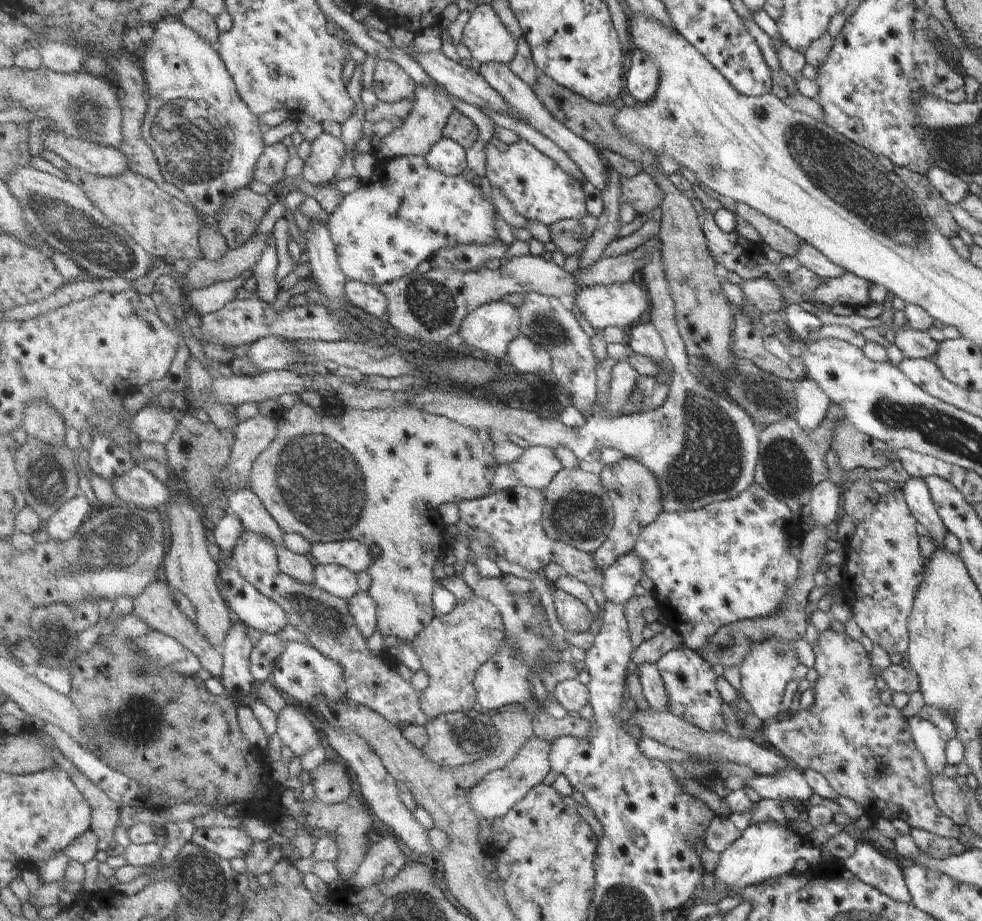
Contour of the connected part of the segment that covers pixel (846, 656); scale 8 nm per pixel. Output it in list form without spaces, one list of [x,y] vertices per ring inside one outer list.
[[[826,629],[817,636],[812,652],[812,668],[817,673],[817,679],[811,686],[813,705],[806,710],[799,708],[785,720],[761,724],[761,743],[771,744],[799,772],[810,769],[823,776],[838,797],[846,797],[859,804],[872,822],[879,818],[903,821],[910,828],[922,829],[945,839],[959,840],[961,834],[958,829],[939,812],[932,800],[931,776],[911,743],[901,711],[880,702],[868,654],[861,644],[848,638],[845,633],[837,634]]]

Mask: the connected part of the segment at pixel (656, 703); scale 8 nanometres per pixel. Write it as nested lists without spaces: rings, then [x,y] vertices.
[[[646,663],[638,669],[644,697],[650,708],[661,713],[670,711],[669,694],[656,664]]]

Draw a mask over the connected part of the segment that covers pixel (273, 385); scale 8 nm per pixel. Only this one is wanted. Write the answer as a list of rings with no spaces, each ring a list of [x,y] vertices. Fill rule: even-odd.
[[[659,233],[643,243],[646,244],[649,256],[644,264],[643,276],[652,301],[650,320],[665,342],[674,374],[670,381],[667,401],[663,407],[656,410],[623,414],[619,417],[607,417],[604,413],[591,415],[583,428],[573,429],[559,419],[543,419],[537,414],[519,409],[517,404],[508,405],[499,398],[477,399],[468,394],[455,396],[449,389],[445,390],[440,386],[431,386],[417,392],[407,390],[393,393],[347,384],[331,374],[315,373],[313,376],[307,376],[285,369],[261,371],[254,376],[219,376],[214,380],[208,396],[223,405],[238,407],[245,403],[263,403],[270,399],[278,399],[282,394],[298,395],[307,390],[314,390],[321,396],[339,398],[345,406],[365,411],[404,409],[413,405],[424,412],[448,417],[458,424],[479,431],[494,429],[505,435],[512,433],[533,445],[542,445],[549,449],[566,447],[574,453],[579,462],[590,461],[593,448],[616,449],[623,457],[641,462],[656,477],[660,485],[662,506],[667,513],[698,510],[711,502],[736,498],[754,482],[754,471],[759,456],[757,432],[745,412],[741,412],[733,402],[715,392],[713,388],[701,384],[699,378],[691,372],[686,345],[677,327],[675,302],[664,274],[658,240]]]

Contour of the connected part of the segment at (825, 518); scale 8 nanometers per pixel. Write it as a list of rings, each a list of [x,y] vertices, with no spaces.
[[[827,479],[811,488],[807,504],[809,516],[803,520],[804,528],[827,527],[835,520],[840,491]]]

